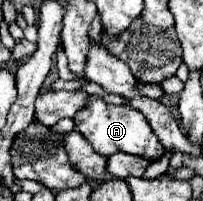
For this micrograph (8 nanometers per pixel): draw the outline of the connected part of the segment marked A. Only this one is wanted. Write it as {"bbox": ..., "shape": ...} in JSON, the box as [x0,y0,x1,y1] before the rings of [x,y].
{"bbox":[73,96,165,162],"shape":[[[91,96],[89,106],[85,106],[85,110],[81,110],[81,114],[73,118],[73,122],[75,122],[75,128],[91,142],[95,152],[101,156],[127,152],[153,162],[165,154],[165,150],[161,150],[161,144],[157,142],[157,136],[153,134],[153,130],[149,130],[145,116],[141,116],[141,112],[137,110],[131,110],[131,106],[109,106],[101,98]]]}

